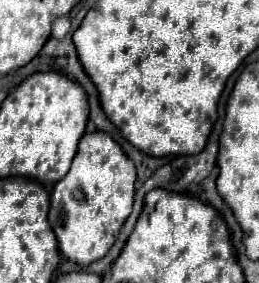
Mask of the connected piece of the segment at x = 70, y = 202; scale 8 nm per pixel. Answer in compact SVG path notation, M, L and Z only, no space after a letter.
M104 131L86 133L80 139L78 153L70 171L60 179L50 195L50 227L58 239L60 253L80 265L104 257L116 241L134 203L136 167L122 147Z

